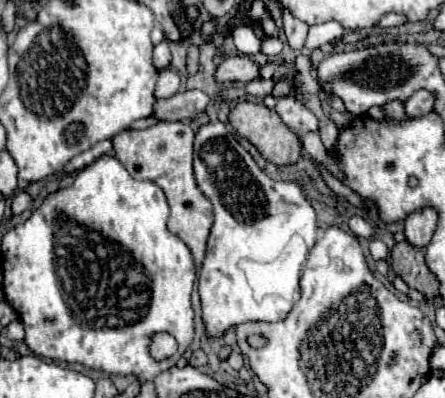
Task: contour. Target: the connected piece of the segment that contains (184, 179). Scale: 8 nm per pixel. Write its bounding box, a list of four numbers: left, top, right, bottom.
[110,122,214,266]

